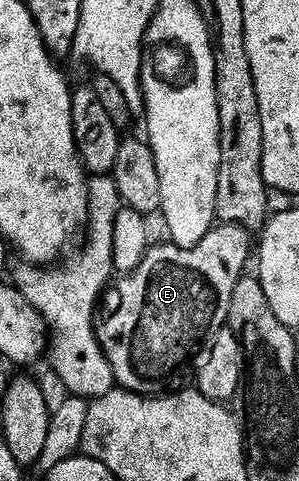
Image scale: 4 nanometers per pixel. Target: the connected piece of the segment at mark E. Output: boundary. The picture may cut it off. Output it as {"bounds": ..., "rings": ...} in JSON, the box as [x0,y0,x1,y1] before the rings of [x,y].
{"bounds":[96,223,251,396],"rings":[[[219,223],[195,248],[151,247],[136,271],[119,279],[122,281],[118,288],[111,287],[105,293],[96,312],[96,327],[117,387],[138,396],[161,396],[167,391],[166,383],[193,356],[201,357],[209,349],[212,341],[227,327],[232,294],[247,271],[250,236],[251,233],[238,224]]]}

